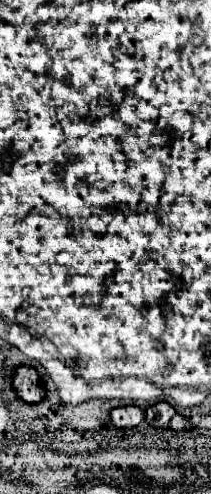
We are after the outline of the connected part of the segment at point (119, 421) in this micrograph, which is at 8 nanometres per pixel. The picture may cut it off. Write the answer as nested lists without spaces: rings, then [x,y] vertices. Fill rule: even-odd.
[[[117,407],[111,411],[111,419],[115,427],[137,427],[145,419],[145,411],[141,407]]]

